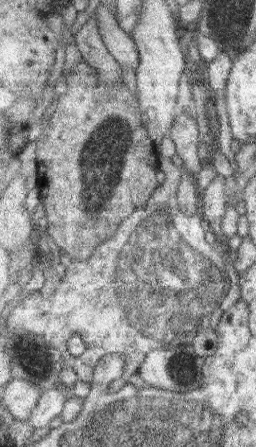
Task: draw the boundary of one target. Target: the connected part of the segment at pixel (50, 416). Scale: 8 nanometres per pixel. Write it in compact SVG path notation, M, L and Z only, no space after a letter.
M59 384L44 394L39 407L35 409L35 415L31 416L27 422L33 426L34 430L50 427L55 418L63 415L70 398L73 398L72 389L65 384Z

